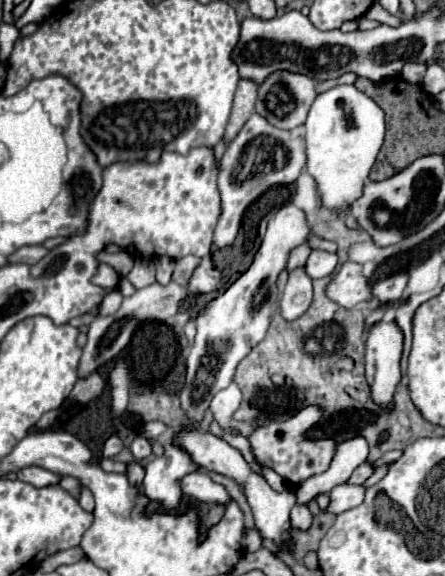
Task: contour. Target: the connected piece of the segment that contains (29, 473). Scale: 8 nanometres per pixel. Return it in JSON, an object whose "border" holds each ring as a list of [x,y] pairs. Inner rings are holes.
{"border":[[[30,466],[30,468],[22,468],[22,472],[18,472],[18,480],[28,482],[36,488],[46,488],[52,484],[58,484],[62,480],[62,474],[38,468],[38,466]]]}

